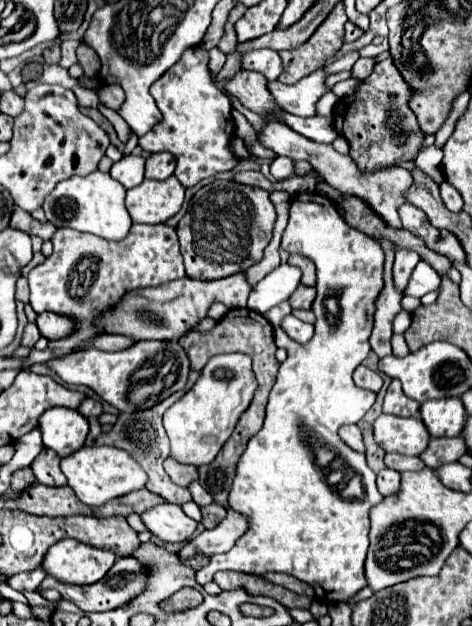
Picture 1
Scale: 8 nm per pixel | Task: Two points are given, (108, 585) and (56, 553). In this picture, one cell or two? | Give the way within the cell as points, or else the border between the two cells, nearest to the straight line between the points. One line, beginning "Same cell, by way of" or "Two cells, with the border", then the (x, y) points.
Two cells, with the border (47, 576), (66, 584), (92, 585), (100, 581), (108, 573), (117, 558)

